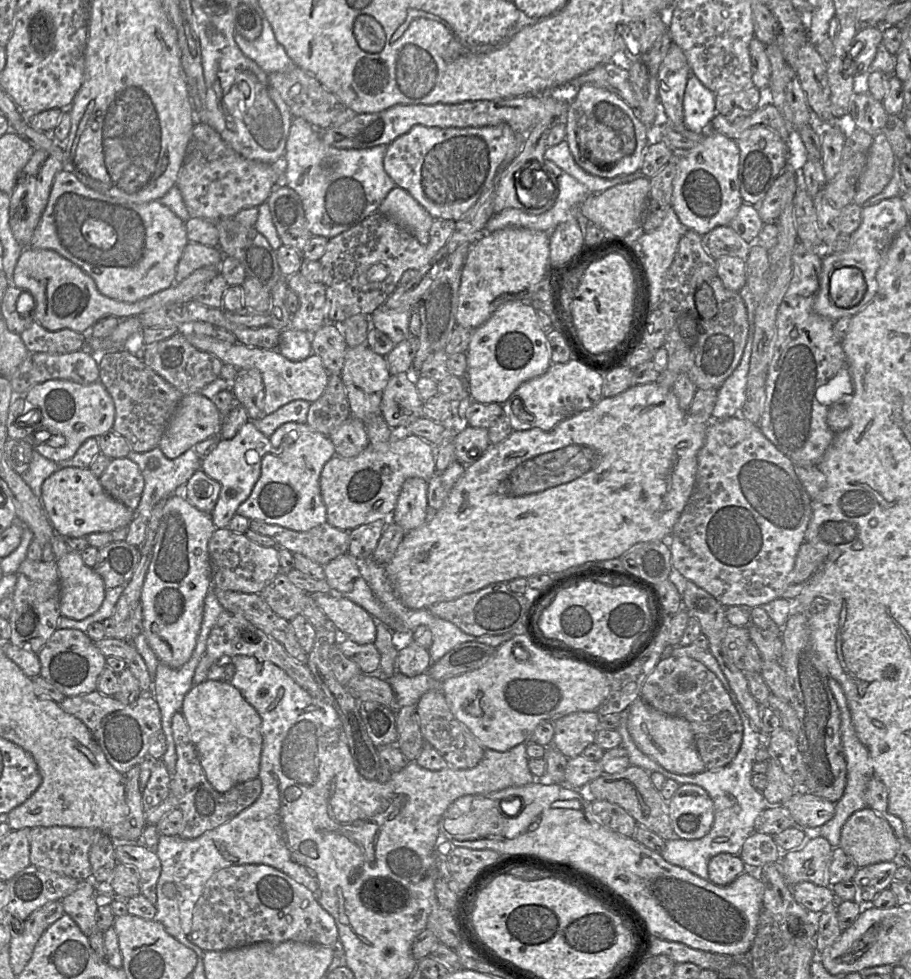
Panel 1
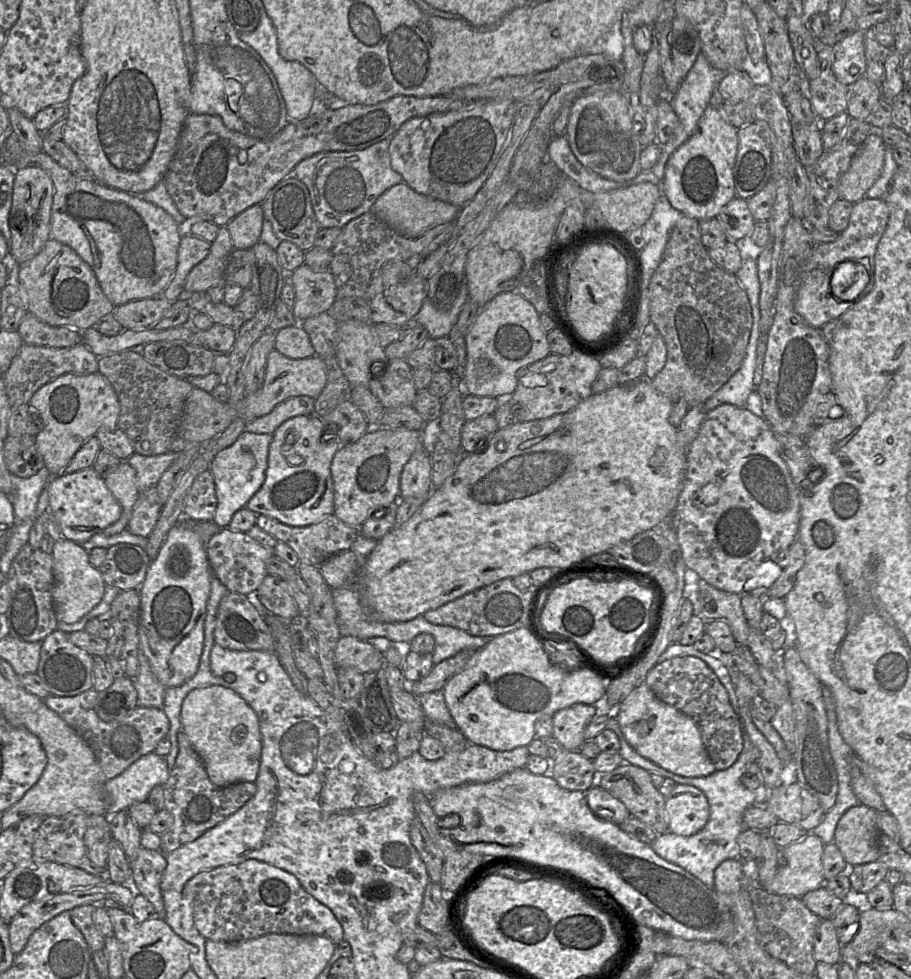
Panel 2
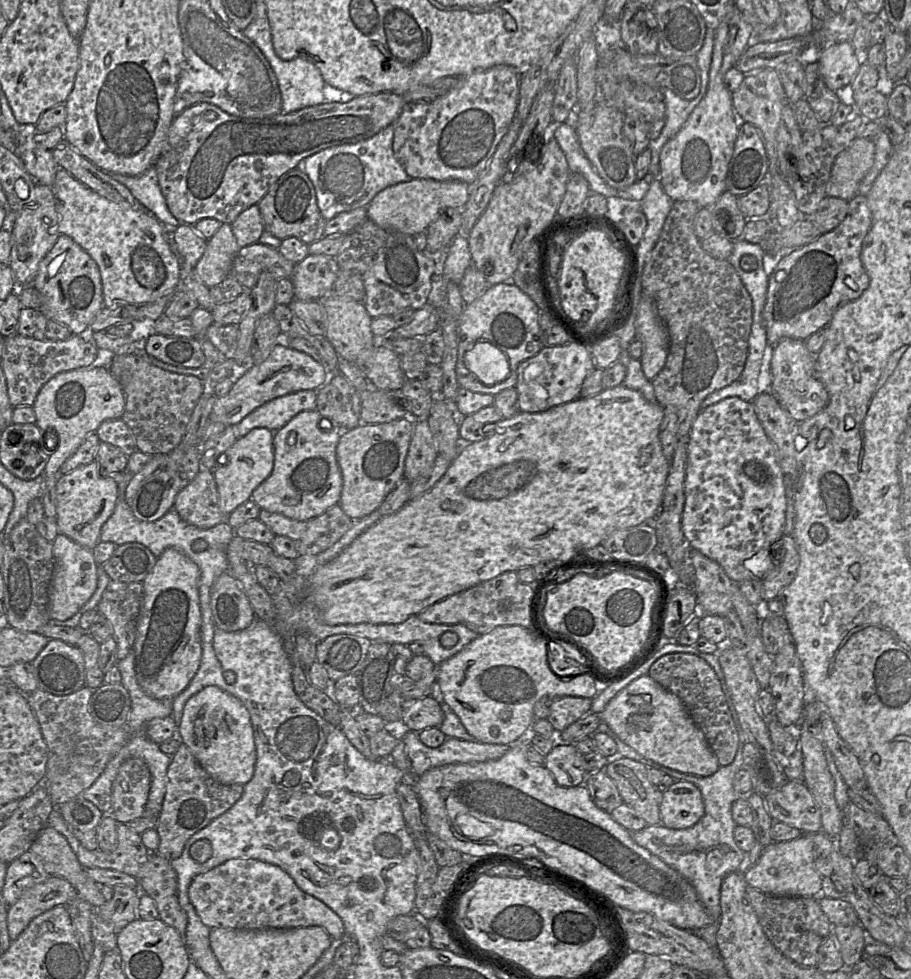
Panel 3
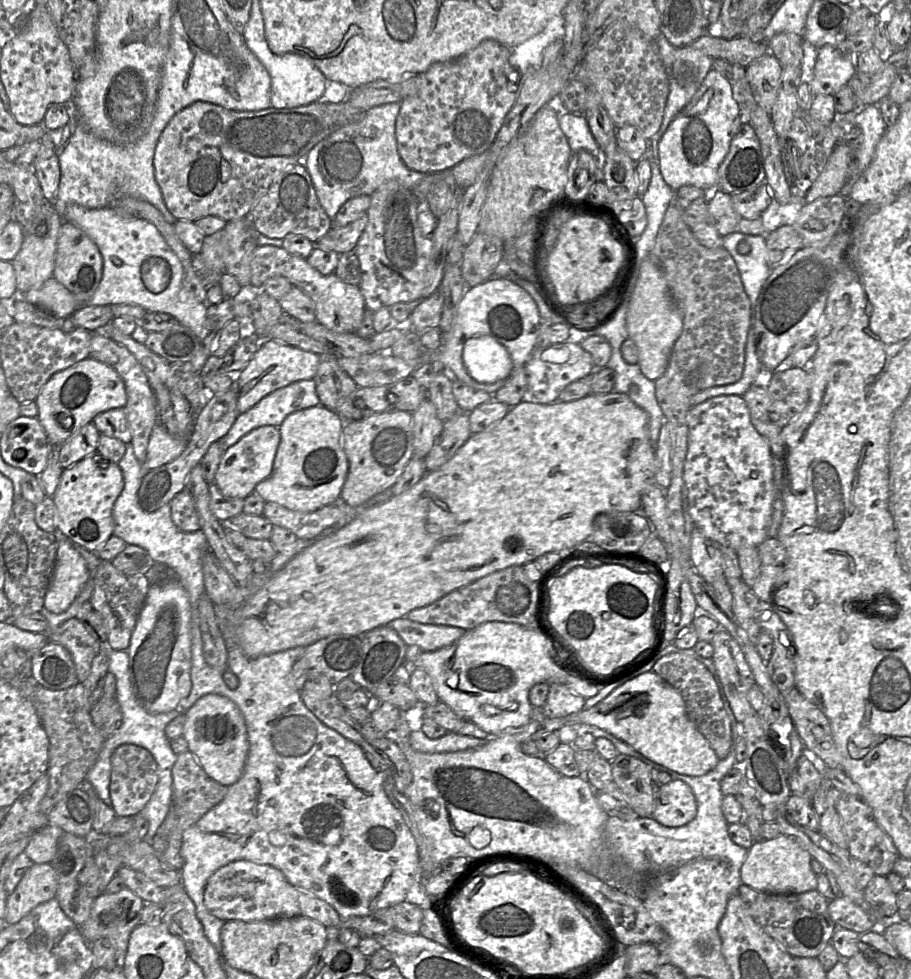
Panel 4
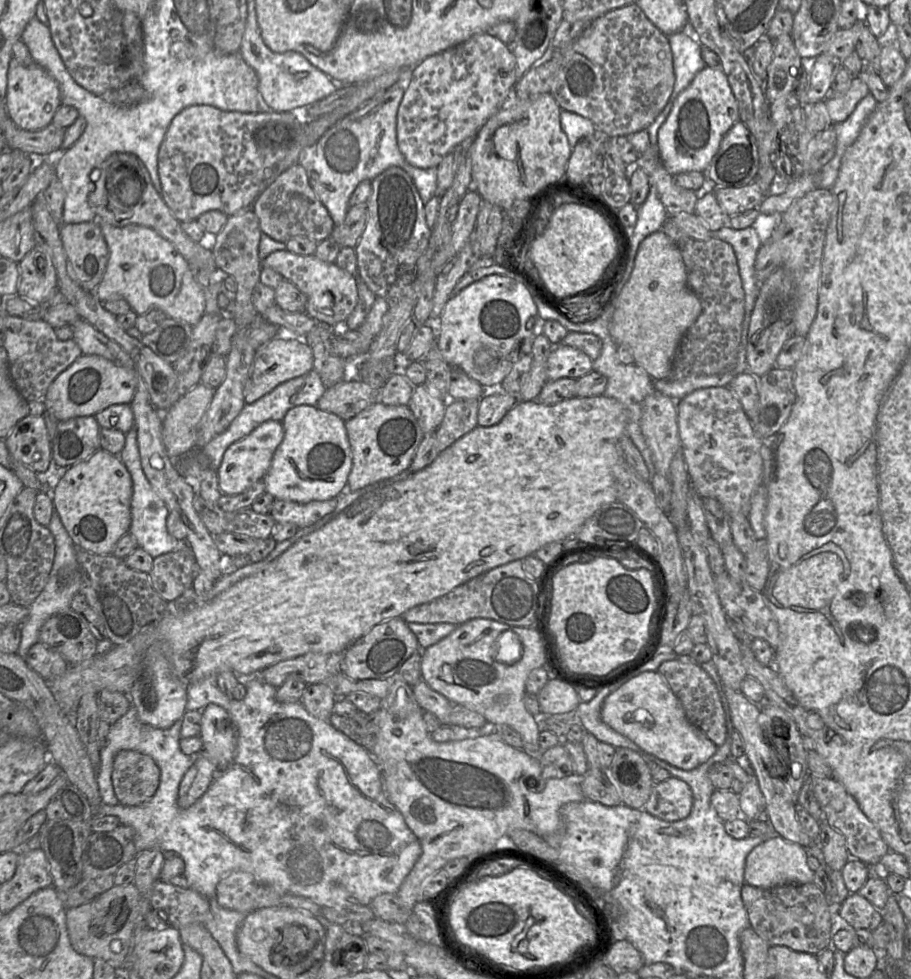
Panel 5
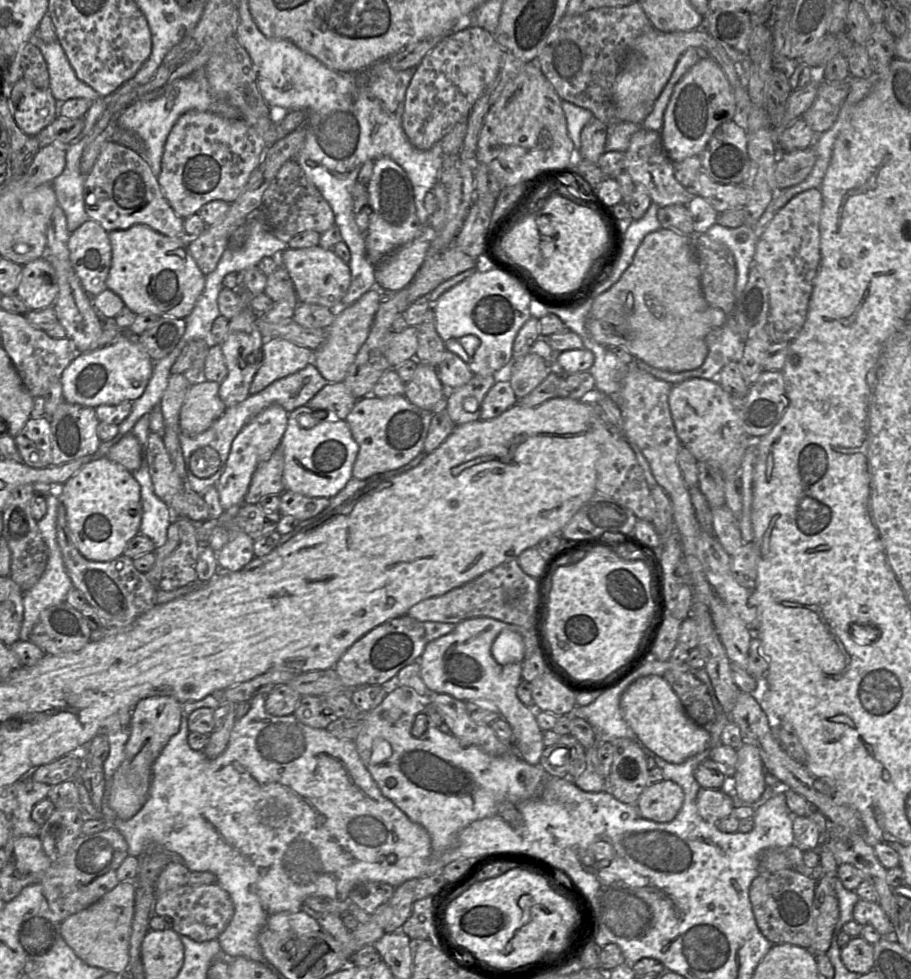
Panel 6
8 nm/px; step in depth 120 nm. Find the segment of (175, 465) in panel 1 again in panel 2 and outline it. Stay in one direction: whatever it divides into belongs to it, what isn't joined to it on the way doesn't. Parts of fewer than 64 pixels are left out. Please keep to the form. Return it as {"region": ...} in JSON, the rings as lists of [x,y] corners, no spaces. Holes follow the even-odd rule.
{"region":[[[135,452],[126,460],[136,471],[140,492],[158,484],[163,473],[176,459],[177,453],[167,452],[151,456]]]}

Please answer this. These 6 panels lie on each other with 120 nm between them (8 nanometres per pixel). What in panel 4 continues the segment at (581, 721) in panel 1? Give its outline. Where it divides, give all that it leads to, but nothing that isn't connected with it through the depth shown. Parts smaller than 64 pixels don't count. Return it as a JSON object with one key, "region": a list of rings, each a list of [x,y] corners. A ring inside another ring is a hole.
{"region":[[[550,684],[543,711],[546,718],[559,718],[583,709],[585,698],[575,694],[563,684]]]}

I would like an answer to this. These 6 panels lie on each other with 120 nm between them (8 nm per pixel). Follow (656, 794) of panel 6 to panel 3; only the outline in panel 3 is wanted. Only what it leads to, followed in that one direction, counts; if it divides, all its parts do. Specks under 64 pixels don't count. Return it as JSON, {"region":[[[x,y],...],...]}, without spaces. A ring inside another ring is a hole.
{"region":[[[675,781],[662,793],[661,824],[671,829],[686,829],[704,815],[703,796],[698,787],[687,781]]]}

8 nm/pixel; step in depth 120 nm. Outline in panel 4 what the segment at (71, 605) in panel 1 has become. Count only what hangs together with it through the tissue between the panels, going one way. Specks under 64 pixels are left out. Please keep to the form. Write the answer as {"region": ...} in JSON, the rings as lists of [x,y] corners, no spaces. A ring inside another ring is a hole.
{"region":[[[58,529],[55,530],[53,534],[57,538],[58,550],[54,571],[44,598],[44,607],[53,613],[61,613],[71,605],[77,594],[85,585],[89,578],[89,570],[84,558],[70,540]]]}

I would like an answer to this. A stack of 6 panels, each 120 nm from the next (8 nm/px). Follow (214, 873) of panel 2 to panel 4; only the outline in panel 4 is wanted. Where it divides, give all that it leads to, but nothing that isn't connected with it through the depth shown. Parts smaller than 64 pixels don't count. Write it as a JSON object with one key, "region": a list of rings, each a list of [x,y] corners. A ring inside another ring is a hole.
{"region":[[[247,860],[231,862],[219,868],[208,879],[204,904],[212,915],[223,921],[254,922],[303,916],[318,921],[325,927],[337,927],[340,922],[340,916],[332,906],[292,886],[280,870]]]}

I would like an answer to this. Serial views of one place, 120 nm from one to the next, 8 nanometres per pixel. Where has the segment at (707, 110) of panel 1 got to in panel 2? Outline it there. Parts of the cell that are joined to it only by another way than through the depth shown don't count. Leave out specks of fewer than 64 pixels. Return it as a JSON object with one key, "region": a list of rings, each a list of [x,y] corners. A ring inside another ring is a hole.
{"region":[[[700,52],[678,91],[673,96],[668,95],[669,103],[680,121],[680,126],[675,138],[661,146],[661,156],[651,170],[651,172],[661,182],[664,178],[665,167],[668,159],[695,132],[698,121],[703,115],[707,106],[710,105],[711,99],[717,90],[718,84],[723,77],[723,74],[724,73],[722,71],[714,69],[710,65],[705,55]]]}

